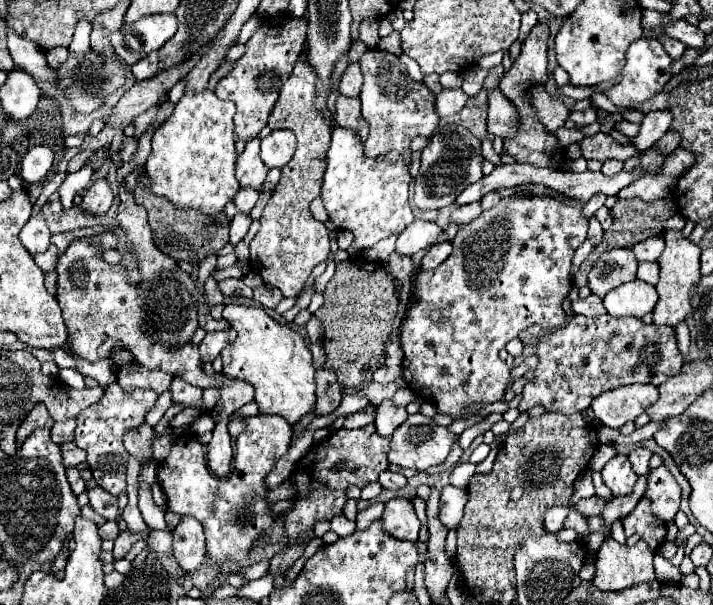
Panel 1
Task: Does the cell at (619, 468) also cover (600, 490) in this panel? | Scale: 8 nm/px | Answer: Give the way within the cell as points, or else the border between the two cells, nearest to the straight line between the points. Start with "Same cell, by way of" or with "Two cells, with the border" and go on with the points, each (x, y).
Two cells, with the border (601, 473), (605, 486), (607, 486), (607, 488), (609, 488), (609, 490), (611, 490), (612, 492), (612, 497)

